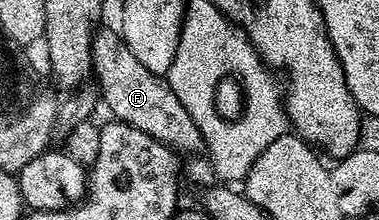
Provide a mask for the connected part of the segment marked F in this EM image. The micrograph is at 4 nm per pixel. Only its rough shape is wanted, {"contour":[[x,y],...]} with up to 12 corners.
{"contour":[[116,30],[92,37],[92,74],[118,123],[178,153],[201,134]]}

